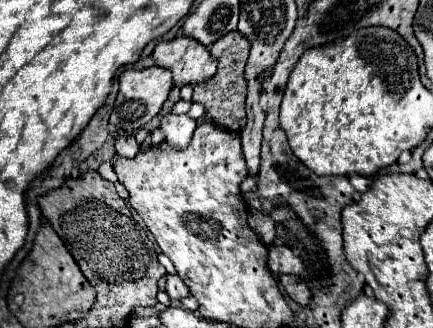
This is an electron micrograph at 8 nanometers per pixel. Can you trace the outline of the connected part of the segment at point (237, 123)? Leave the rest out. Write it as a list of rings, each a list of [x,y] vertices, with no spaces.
[[[238,30],[228,32],[218,42],[210,46],[210,54],[218,60],[218,70],[212,80],[206,84],[194,86],[192,102],[198,102],[204,106],[206,114],[216,122],[220,128],[228,132],[240,132],[246,126],[246,94],[248,94],[248,80],[246,80],[246,62],[250,54],[250,42],[246,36],[242,36]]]

